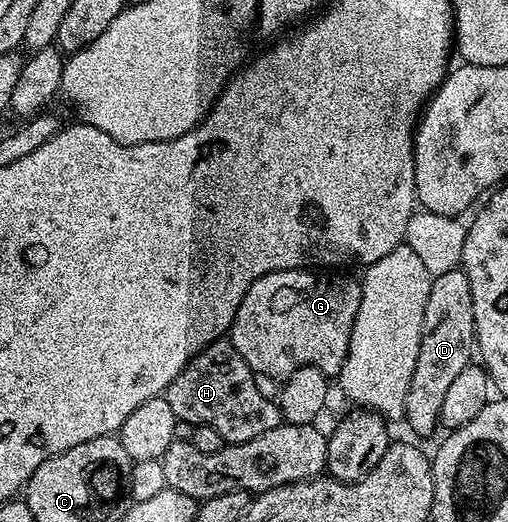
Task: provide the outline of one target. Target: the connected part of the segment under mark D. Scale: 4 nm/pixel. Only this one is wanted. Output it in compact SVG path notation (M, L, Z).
M463 269L435 276L430 289L430 297L426 297L426 312L423 314L422 333L420 335L418 361L414 375L410 381L410 388L406 393L406 409L404 421L418 435L428 435L439 426L442 400L446 397L446 390L451 382L468 367L474 357L475 329L473 297L470 294L470 281Z

